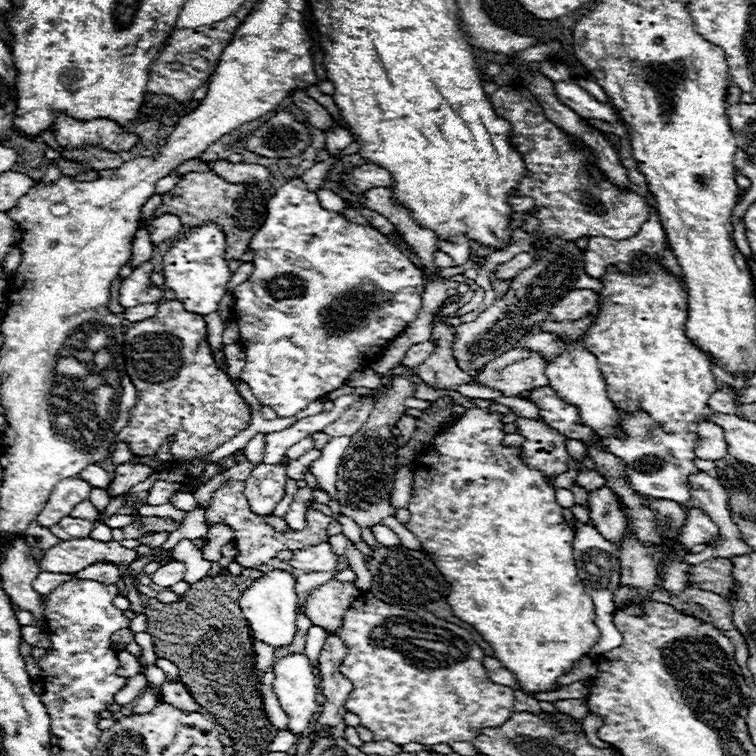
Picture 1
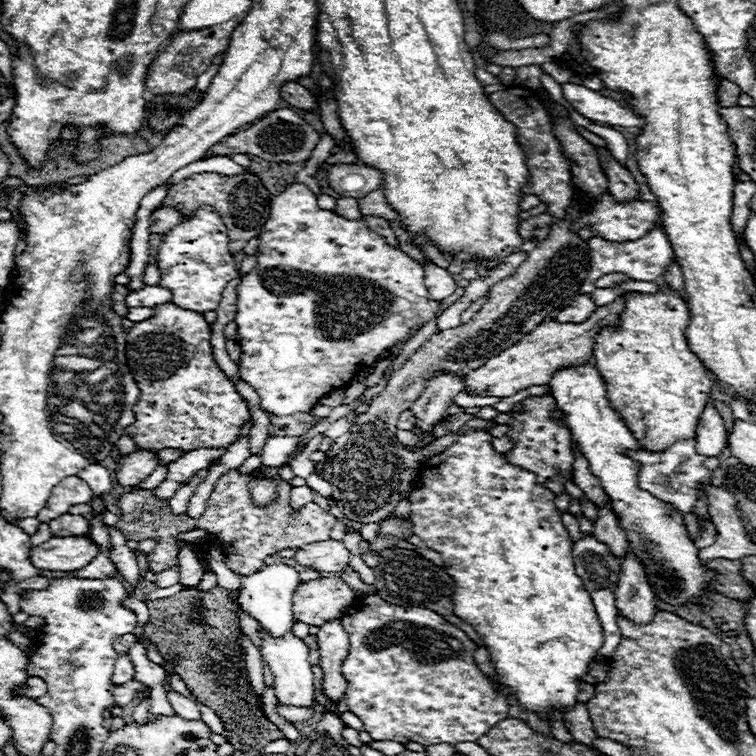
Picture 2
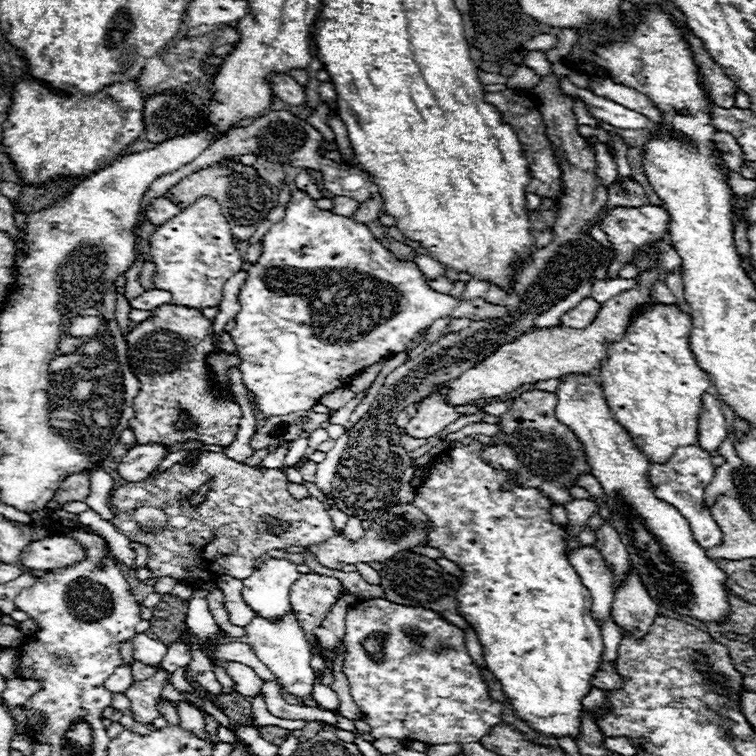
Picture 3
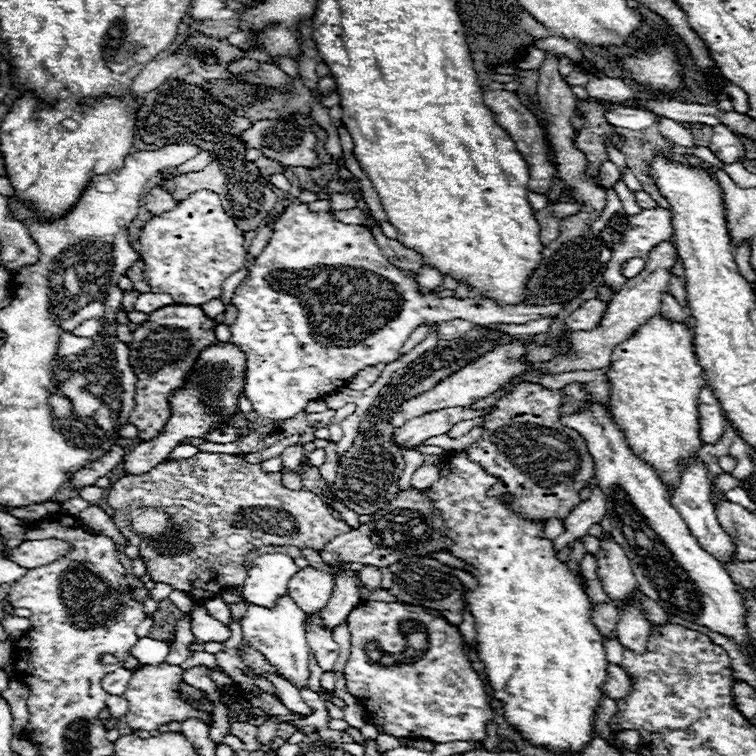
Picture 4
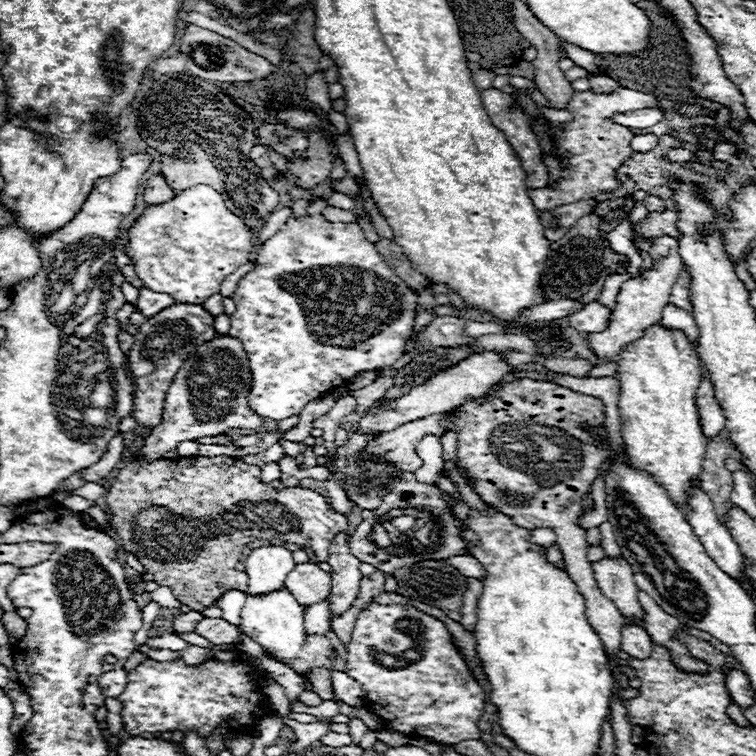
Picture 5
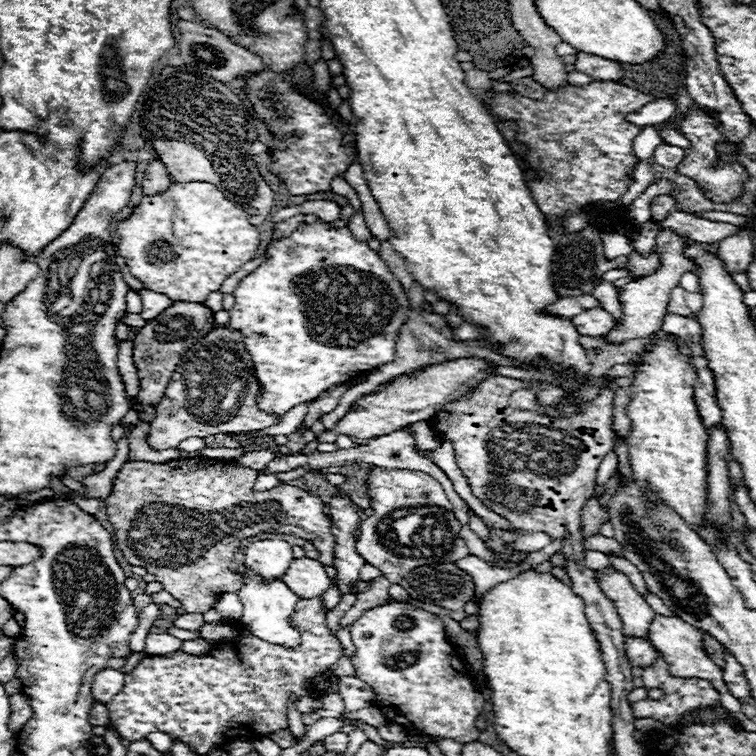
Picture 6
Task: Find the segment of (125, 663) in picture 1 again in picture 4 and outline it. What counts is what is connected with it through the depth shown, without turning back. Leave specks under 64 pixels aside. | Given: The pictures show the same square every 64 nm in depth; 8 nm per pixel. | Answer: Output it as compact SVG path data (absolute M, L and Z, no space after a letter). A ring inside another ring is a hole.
M118 668L114 672L110 672L104 680L102 680L102 688L108 692L108 694L114 694L114 696L120 696L126 686L128 686L128 680L132 678L132 670L126 670L126 668Z

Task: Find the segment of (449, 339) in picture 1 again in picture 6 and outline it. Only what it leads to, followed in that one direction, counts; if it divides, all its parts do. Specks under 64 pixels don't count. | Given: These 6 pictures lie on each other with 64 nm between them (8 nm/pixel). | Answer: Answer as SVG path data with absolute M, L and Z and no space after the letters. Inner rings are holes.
M404 426L400 430L394 430L392 434L384 434L378 438L372 438L366 446L356 446L356 448L348 448L348 450L336 450L336 452L314 452L310 456L288 456L284 458L276 458L272 460L262 472L288 472L290 468L298 468L298 466L308 466L308 468L330 468L330 466L344 466L344 464L352 464L352 462L368 462L374 466L382 466L382 468L400 468L400 470L415 470L428 473L434 478L442 476L442 470L438 468L429 459L420 457L416 450L416 442L414 442L414 432L410 430L410 426Z

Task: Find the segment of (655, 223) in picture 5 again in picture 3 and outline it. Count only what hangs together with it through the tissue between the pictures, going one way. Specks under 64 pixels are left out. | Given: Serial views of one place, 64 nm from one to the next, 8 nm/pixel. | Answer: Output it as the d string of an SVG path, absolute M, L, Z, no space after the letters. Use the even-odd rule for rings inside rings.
M648 204L648 206L636 206L636 208L616 206L616 208L612 208L612 210L606 210L604 216L602 216L602 220L600 220L600 228L602 228L602 232L606 232L606 236L608 236L612 248L618 252L616 262L611 264L606 271L608 279L618 278L618 270L624 266L626 260L630 260L632 252L634 252L638 246L650 244L650 242L654 242L654 240L664 238L664 236L668 234L666 224L668 224L668 212L666 212L662 206L652 206L652 204Z

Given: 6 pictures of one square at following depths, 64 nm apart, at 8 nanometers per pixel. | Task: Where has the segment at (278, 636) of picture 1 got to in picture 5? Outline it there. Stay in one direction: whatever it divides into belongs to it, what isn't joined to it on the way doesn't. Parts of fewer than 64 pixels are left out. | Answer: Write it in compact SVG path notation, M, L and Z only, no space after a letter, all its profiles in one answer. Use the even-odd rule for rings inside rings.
M264 546L256 548L246 558L248 574L248 594L270 594L278 588L284 588L286 576L296 566L292 552L282 546Z

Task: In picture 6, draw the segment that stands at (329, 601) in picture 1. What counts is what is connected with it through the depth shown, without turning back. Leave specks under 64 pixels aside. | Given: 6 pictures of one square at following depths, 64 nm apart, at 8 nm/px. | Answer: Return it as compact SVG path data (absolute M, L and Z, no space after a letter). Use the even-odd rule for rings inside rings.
M312 558L294 560L292 568L288 568L288 572L284 574L284 584L288 584L288 588L292 588L298 598L322 596L332 586L328 574L324 572L324 566Z

